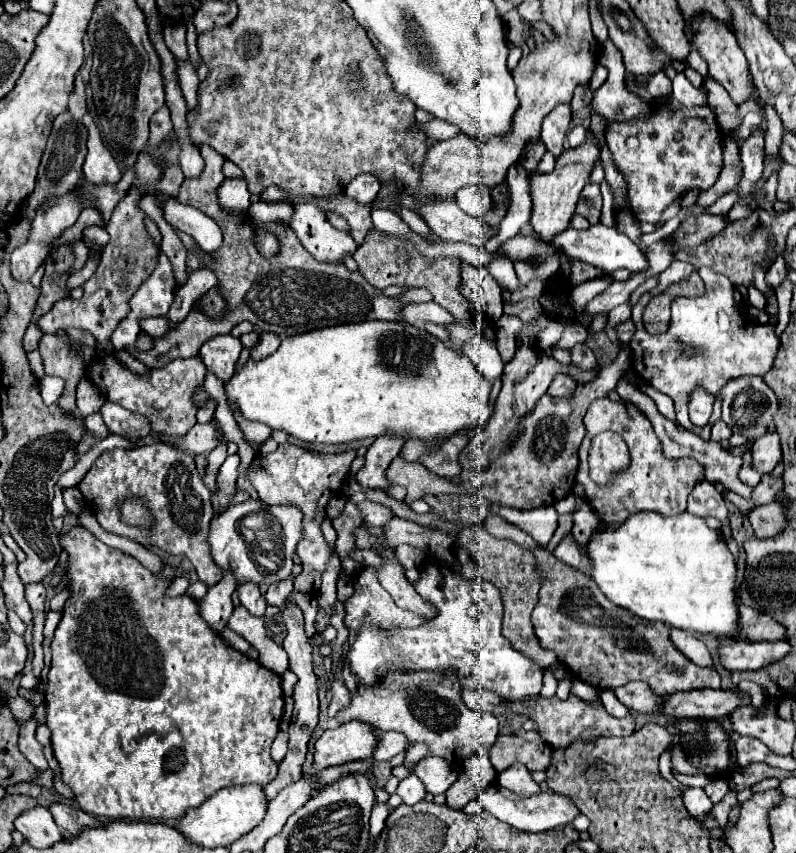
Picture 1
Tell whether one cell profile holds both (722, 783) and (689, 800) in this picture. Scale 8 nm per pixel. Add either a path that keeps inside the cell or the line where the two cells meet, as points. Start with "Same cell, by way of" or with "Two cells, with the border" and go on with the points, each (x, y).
Two cells, with the border (704, 789), (706, 796), (710, 798), (713, 804)

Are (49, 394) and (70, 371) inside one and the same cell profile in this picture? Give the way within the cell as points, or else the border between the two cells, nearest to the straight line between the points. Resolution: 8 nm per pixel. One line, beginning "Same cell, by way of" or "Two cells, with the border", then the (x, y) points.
Two cells, with the border (45, 375), (57, 376), (66, 381), (65, 393), (63, 393), (63, 396), (57, 401), (56, 404)

